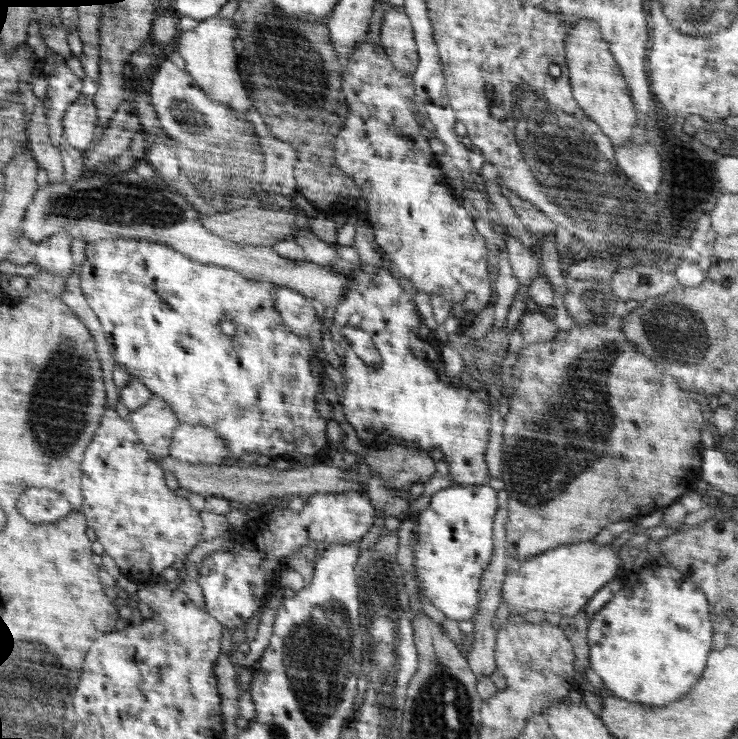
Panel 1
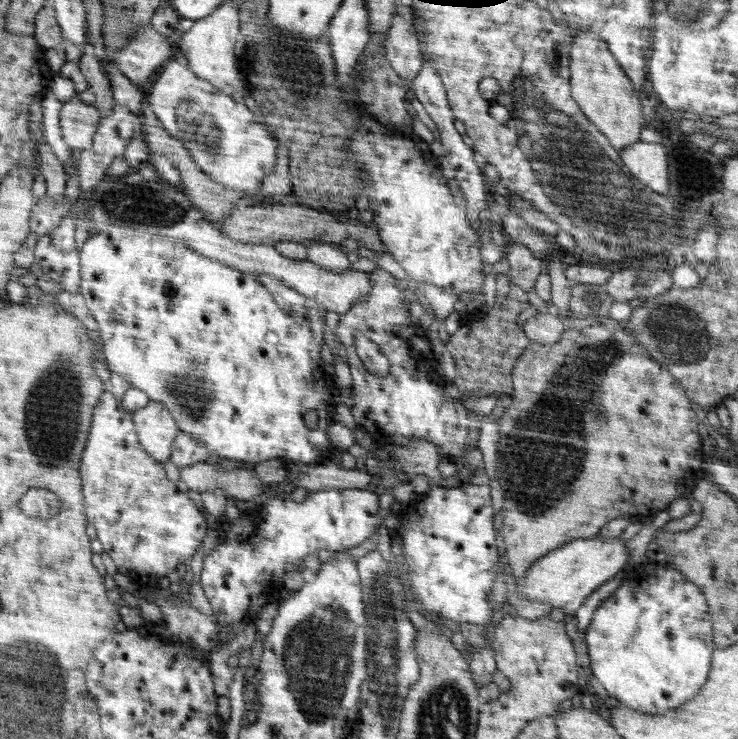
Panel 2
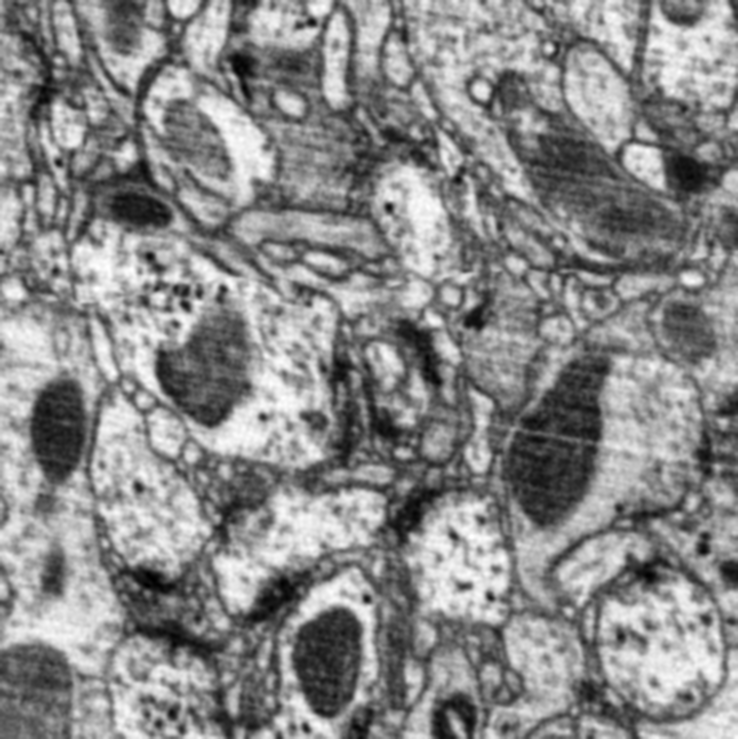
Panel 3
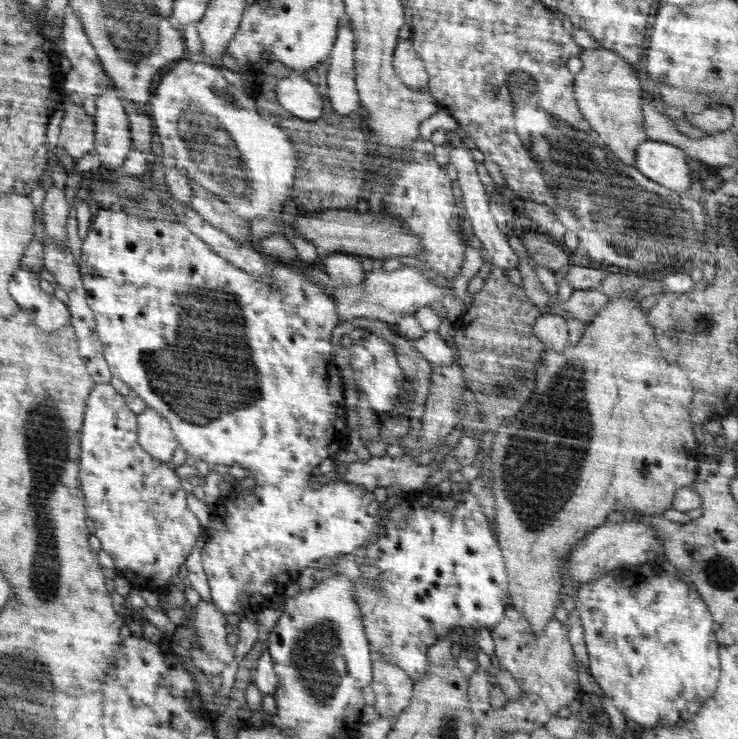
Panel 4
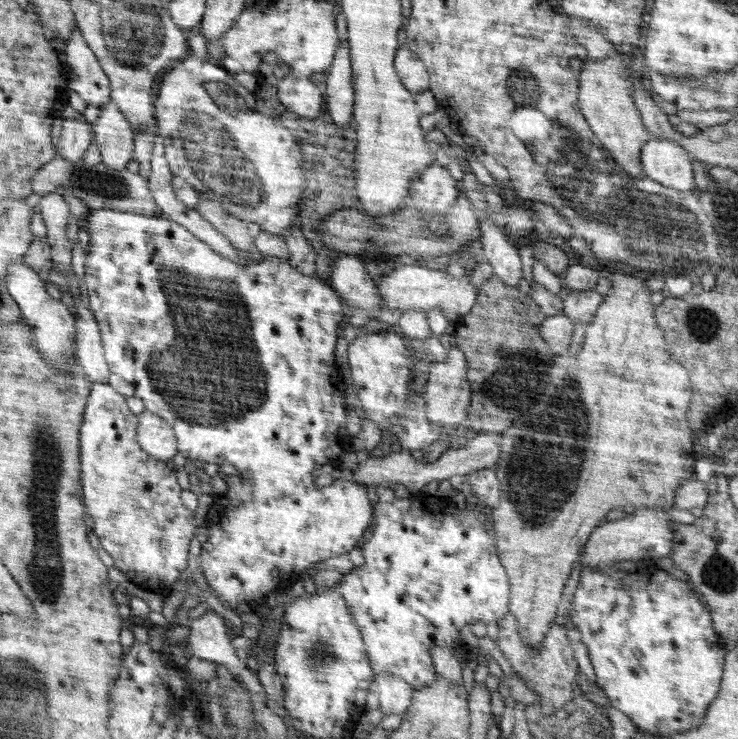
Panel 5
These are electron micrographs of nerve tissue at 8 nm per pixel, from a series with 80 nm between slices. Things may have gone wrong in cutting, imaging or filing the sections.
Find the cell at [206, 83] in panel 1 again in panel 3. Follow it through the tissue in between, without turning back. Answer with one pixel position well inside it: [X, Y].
[206, 37]

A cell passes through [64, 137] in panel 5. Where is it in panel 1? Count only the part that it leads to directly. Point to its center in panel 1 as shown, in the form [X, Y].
[80, 123]

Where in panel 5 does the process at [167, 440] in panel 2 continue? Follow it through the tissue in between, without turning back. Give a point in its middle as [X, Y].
[156, 437]

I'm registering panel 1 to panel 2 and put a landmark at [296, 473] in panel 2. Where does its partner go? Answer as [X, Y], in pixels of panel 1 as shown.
[296, 473]

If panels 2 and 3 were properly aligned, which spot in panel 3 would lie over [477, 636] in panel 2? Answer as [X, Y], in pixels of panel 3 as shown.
[486, 635]

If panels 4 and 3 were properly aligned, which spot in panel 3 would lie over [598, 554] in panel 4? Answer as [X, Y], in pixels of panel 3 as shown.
[607, 553]

